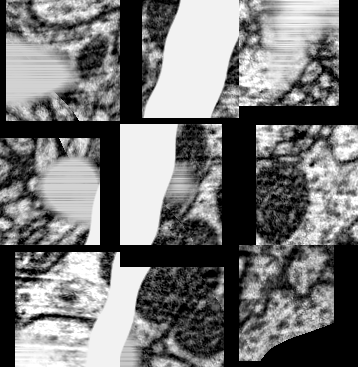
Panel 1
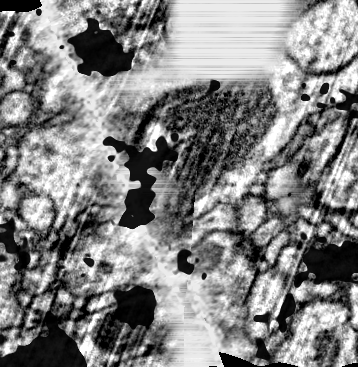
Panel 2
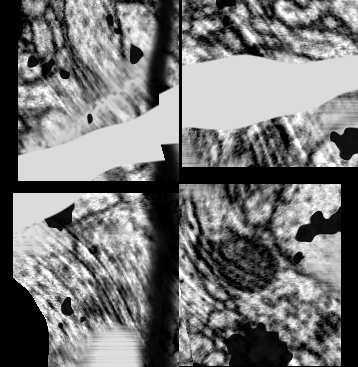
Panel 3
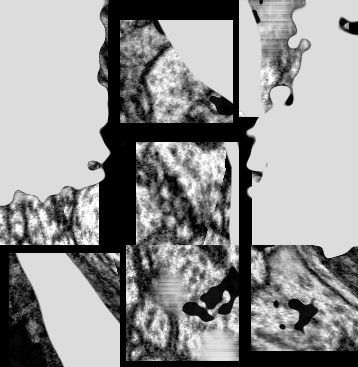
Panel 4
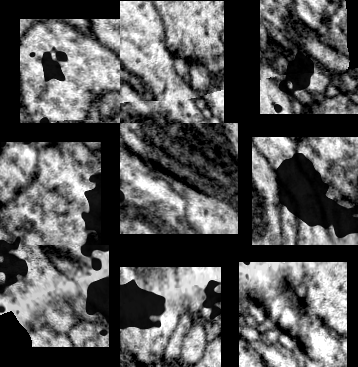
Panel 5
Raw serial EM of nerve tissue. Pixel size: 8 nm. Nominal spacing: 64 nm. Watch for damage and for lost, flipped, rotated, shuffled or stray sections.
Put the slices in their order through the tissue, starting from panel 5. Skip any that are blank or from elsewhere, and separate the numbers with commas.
5, 4, 2, 3, 1

